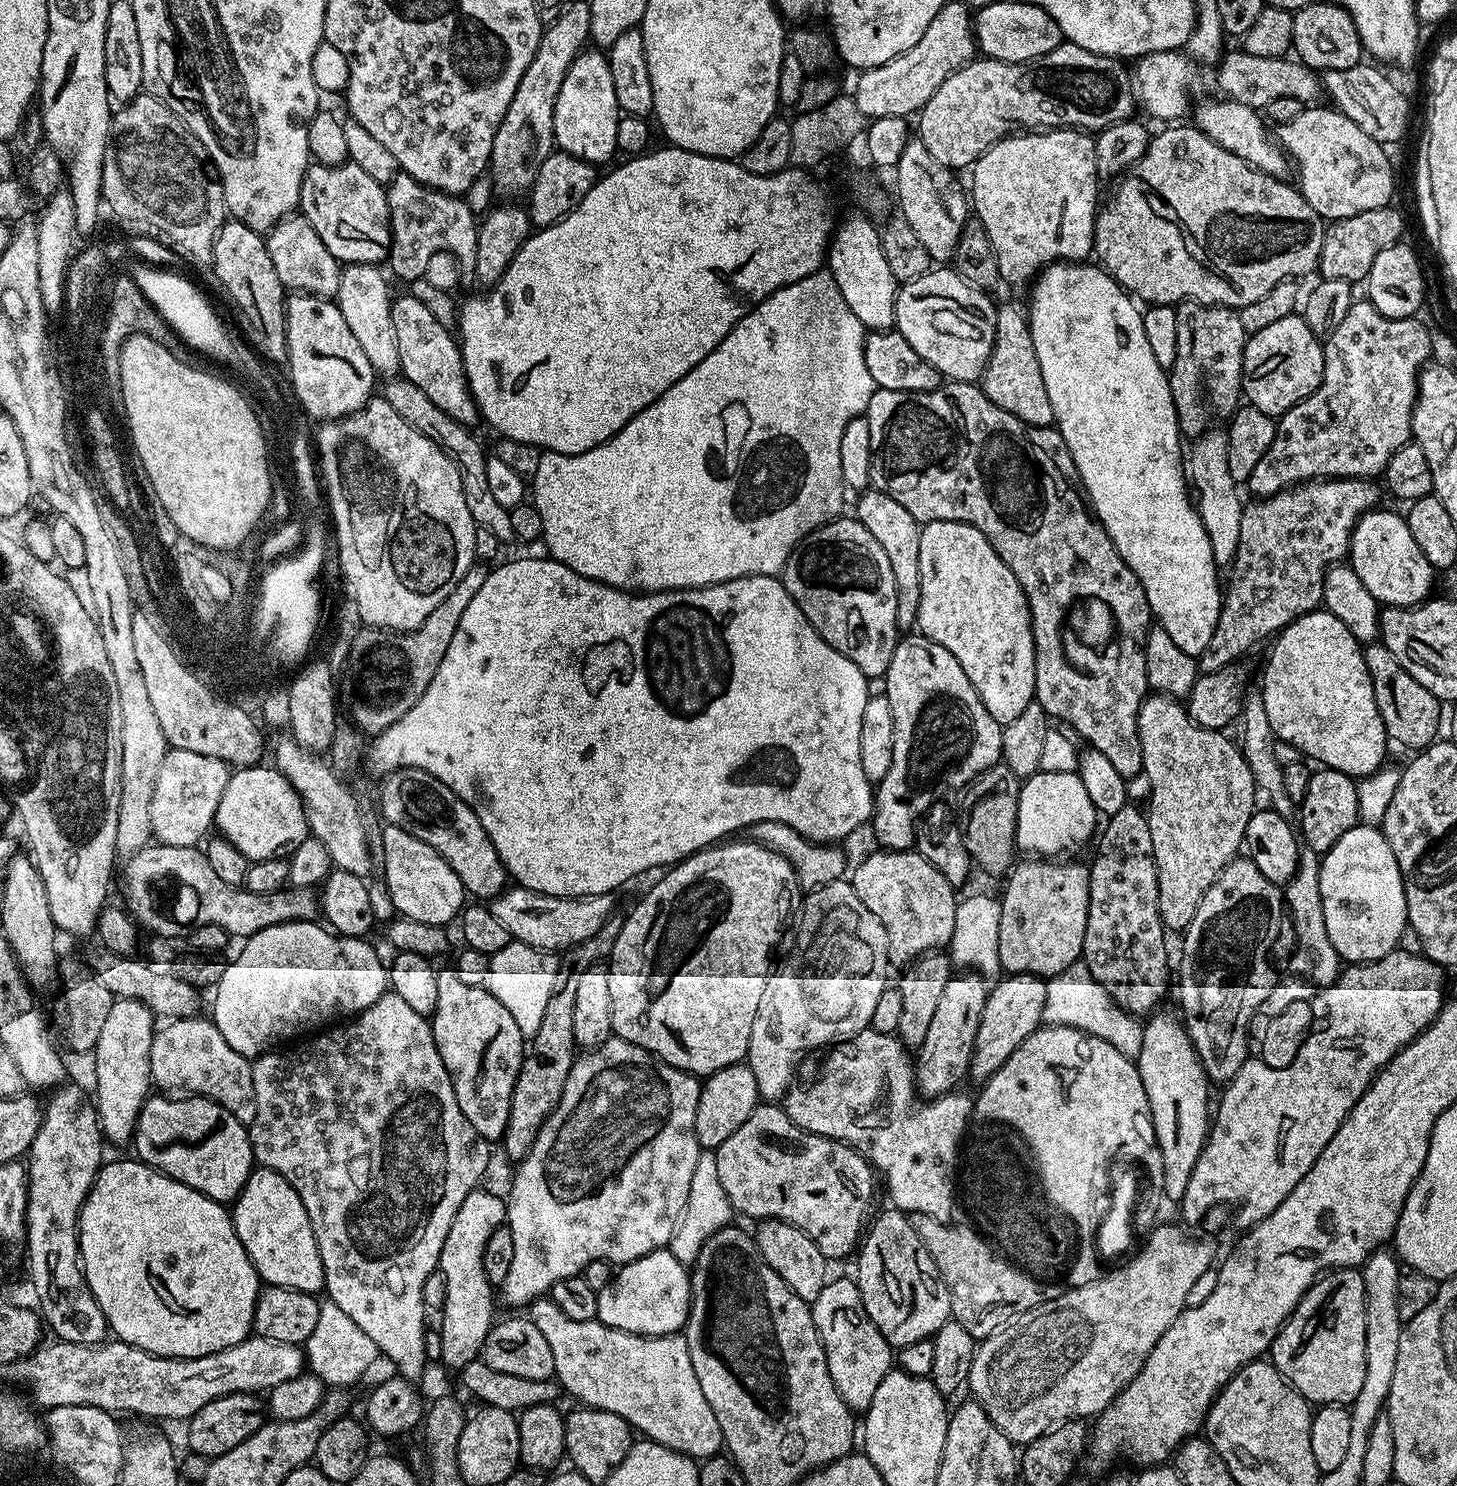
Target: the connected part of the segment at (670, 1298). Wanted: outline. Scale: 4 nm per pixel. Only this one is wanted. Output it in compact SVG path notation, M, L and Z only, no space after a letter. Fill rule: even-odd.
M657 1250L631 1260L613 1275L611 1282L598 1292L596 1319L635 1336L670 1336L687 1324L691 1297L689 1269L670 1250Z

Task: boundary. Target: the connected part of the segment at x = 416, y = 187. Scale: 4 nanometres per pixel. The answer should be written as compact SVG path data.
M397 174L386 185L389 206L389 228L392 241L389 246L387 267L392 267L391 275L400 280L417 280L423 277L426 266L438 250L454 254L460 263L460 284L472 284L474 274L474 250L478 250L478 216L472 213L467 199L450 192L439 192L414 178Z

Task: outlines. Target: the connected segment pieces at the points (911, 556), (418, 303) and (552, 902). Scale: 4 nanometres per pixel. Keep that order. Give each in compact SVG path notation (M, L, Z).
M865 490L859 493L856 504L855 519L862 522L862 526L866 526L866 530L870 530L870 534L874 534L874 538L882 546L882 550L886 550L886 558L890 558L890 570L894 570L894 586L896 587L896 597L898 598L898 610L896 611L896 627L900 630L912 630L916 628L916 619L918 618L918 601L922 598L922 586L920 585L920 571L918 570L918 546L920 545L921 521L914 518L914 514L910 514L910 510L906 510L906 506L894 502L894 498L890 498L890 494L878 492L875 490Z
M397 295L392 301L392 321L394 322L394 338L398 338L398 358L400 359L400 372L403 379L414 382L442 414L450 414L454 422L465 426L480 424L482 417L479 408L476 406L476 400L472 396L472 391L468 389L468 379L464 373L464 363L460 346L455 335L448 333L448 328L432 313L432 308L424 300L419 300L416 296L399 296Z
M505 887L498 896L492 897L490 907L494 918L506 926L509 937L515 943L537 948L539 952L563 954L572 945L586 942L613 915L617 897L607 896L547 896L529 888Z

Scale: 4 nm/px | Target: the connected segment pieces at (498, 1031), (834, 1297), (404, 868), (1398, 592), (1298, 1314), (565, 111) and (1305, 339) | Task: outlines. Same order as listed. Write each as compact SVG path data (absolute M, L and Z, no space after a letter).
M455 967L440 968L437 971L438 978L438 1006L432 1013L430 1020L436 1033L436 1045L438 1054L444 1058L446 1070L452 1073L452 1085L454 1094L460 1103L462 1114L470 1122L470 1126L476 1128L476 1133L485 1138L493 1138L503 1141L506 1122L510 1118L510 1106L514 1086L524 1065L524 1053L526 1051L526 1038L518 1030L514 1022L514 1014L494 998L481 986L465 986L458 978Z
M829 1279L828 1283L822 1286L822 1294L818 1294L816 1300L811 1301L812 1317L814 1326L820 1335L822 1346L826 1350L826 1364L830 1366L830 1378L834 1378L834 1386L838 1394L848 1403L853 1413L863 1414L874 1402L874 1390L882 1386L888 1372L894 1368L894 1349L891 1344L882 1338L878 1326L870 1322L870 1314L866 1314L866 1306L862 1306L862 1294L858 1290L855 1279L836 1280Z
M385 823L382 834L385 846L385 872L382 881L388 887L388 896L399 915L406 920L448 926L459 917L466 904L466 893L458 874L450 870L450 862L426 842L414 838L405 828Z
M1380 511L1367 512L1352 527L1347 559L1354 574L1362 578L1362 586L1370 590L1380 606L1415 608L1433 595L1433 566L1426 562L1426 554L1422 554L1418 542L1414 542L1407 519L1401 513L1399 516L1396 512Z
M1359 1267L1337 1268L1329 1270L1317 1279L1316 1283L1308 1289L1308 1293L1298 1302L1298 1306L1288 1317L1288 1321L1280 1327L1280 1332L1276 1336L1275 1342L1270 1349L1271 1363L1275 1364L1276 1369L1284 1375L1284 1379L1304 1397L1305 1400L1316 1406L1325 1404L1351 1405L1352 1400L1358 1397L1358 1390L1362 1386L1366 1373L1366 1290L1363 1289L1363 1274Z
M600 50L581 52L578 58L574 58L570 70L566 70L562 90L558 90L558 102L554 102L556 148L587 164L601 166L611 156L617 155L616 139L621 115L607 55Z
M1303 315L1287 316L1245 339L1240 375L1243 399L1267 416L1278 418L1305 400L1320 385L1323 369L1324 346L1321 337L1306 326Z

